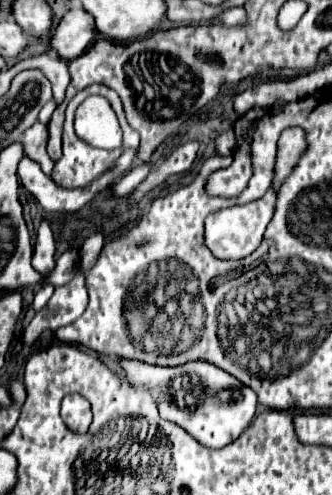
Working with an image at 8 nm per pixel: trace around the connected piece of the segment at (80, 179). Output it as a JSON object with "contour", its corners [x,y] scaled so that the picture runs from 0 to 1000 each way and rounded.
{"contour":[[[280,170],[280,174],[262,174],[256,182],[244,182],[244,186],[208,206],[208,214],[199,218],[190,253],[190,315],[184,315],[178,327],[166,327],[166,339],[160,339],[160,352],[154,352],[154,360],[160,360],[178,376],[190,376],[190,380],[262,376],[286,356],[298,356],[304,347],[316,347],[316,343],[340,335],[346,323],[355,321],[358,307],[364,307],[361,301],[304,303],[304,299],[280,299],[280,295],[268,295],[256,283],[244,283],[244,279],[226,271],[226,263],[220,263],[226,218],[232,218],[262,194],[274,194],[274,190],[298,190],[298,194],[316,194],[316,198],[328,202],[334,218],[346,222],[346,230],[352,230],[352,238],[358,238],[358,251],[364,251],[364,263],[370,263],[370,295],[377,299],[401,299],[401,275],[413,275],[413,271],[389,259],[389,251],[383,251],[383,242],[377,242],[370,214],[364,214],[364,202],[358,202],[358,194],[352,194],[334,178],[322,178],[322,174],[310,174],[310,170]]]}

